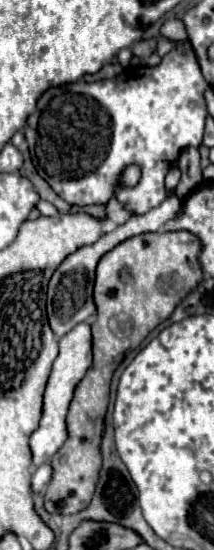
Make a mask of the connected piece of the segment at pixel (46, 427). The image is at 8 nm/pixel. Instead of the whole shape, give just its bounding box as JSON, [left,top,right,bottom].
[30,322,92,466]

